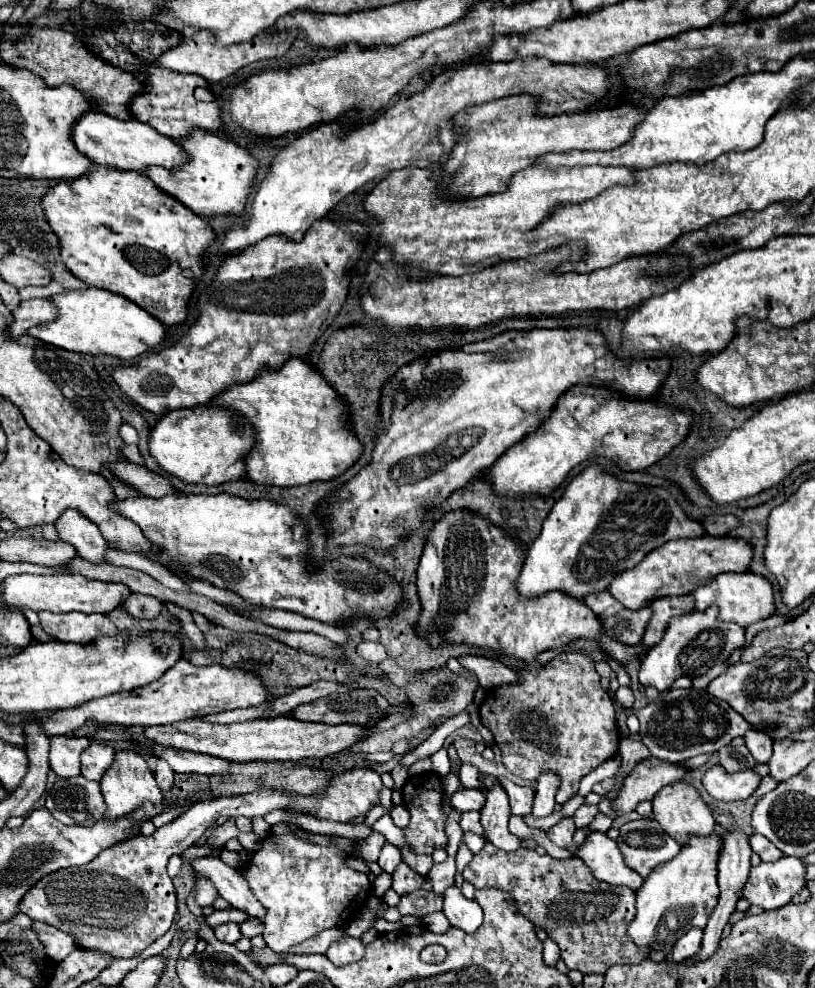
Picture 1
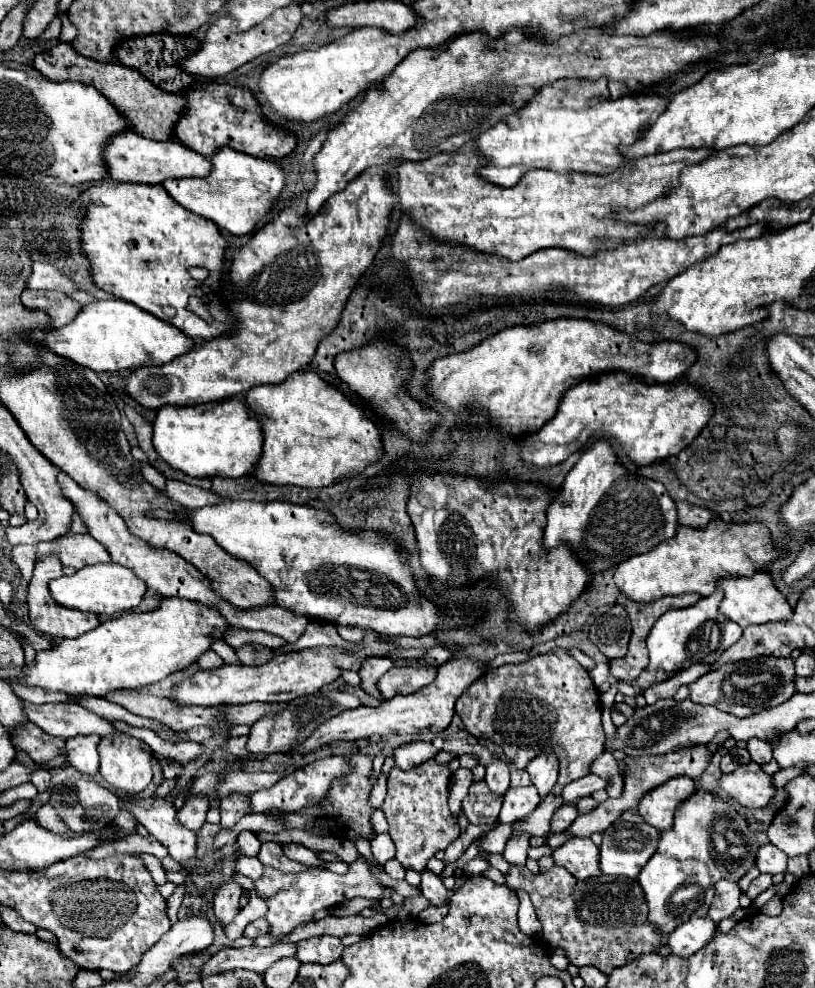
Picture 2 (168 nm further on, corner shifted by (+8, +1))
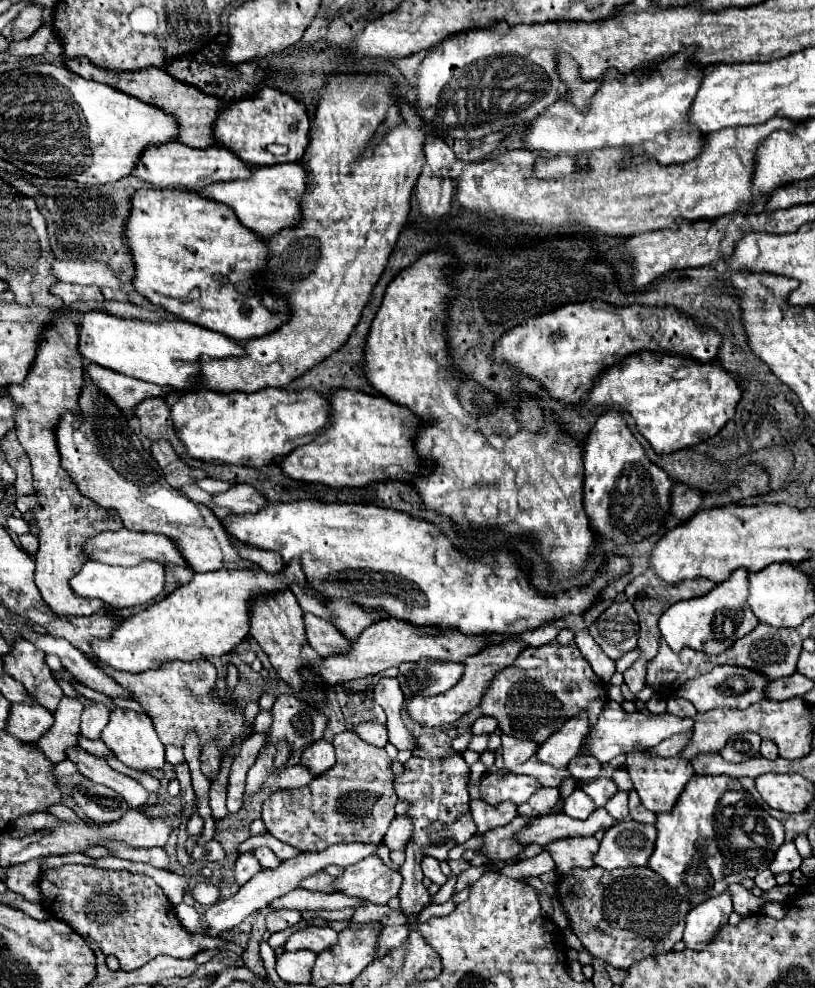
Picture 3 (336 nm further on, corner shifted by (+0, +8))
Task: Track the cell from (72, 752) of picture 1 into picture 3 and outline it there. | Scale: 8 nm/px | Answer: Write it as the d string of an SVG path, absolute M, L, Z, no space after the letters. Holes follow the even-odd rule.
M15 702L11 704L7 718L7 732L21 742L37 742L45 730L53 724L53 714L37 702Z

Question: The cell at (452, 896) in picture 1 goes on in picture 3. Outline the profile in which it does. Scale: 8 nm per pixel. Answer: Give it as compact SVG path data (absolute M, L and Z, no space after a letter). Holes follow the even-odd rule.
M425 856L423 860L421 860L421 870L423 870L423 874L431 880L431 882L435 882L435 884L445 884L445 874L441 872L441 868L439 868L439 860L435 860L435 858L431 858L431 856Z

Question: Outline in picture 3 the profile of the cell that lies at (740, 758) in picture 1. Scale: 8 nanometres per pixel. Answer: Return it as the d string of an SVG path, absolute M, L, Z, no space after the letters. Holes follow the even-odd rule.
M749 732L749 734L729 738L729 742L721 748L719 754L729 762L745 762L759 754L759 744L761 744L759 734Z

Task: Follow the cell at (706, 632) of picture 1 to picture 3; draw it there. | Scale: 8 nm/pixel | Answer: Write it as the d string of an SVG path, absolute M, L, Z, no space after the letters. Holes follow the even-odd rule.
M737 568L729 580L717 584L709 594L673 604L661 616L661 622L659 622L659 630L665 642L675 652L689 646L693 650L705 650L705 654L719 654L719 652L725 652L735 640L749 634L759 624L759 618L751 612L747 604L747 598L749 598L747 576L749 572L745 568Z

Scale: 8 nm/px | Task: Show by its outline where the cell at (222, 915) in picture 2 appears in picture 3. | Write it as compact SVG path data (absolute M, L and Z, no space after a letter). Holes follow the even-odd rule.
M245 852L239 856L237 864L235 864L235 882L239 886L243 886L245 882L251 880L251 876L255 876L261 870L261 864L257 862L253 852Z

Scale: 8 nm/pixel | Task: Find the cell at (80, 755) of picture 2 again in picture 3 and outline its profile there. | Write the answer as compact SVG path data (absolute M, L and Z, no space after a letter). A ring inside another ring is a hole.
M91 702L89 706L85 706L85 710L81 714L81 734L85 738L97 740L101 736L101 730L109 722L109 712L111 710L105 704Z

